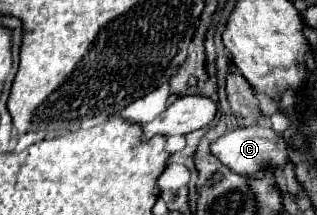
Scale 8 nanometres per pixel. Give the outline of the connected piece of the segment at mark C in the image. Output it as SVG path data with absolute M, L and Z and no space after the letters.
M268 124L240 126L232 132L226 132L224 136L220 136L218 140L214 140L210 144L210 154L214 154L214 158L218 158L220 164L224 164L226 168L230 168L232 172L242 174L242 176L254 176L254 174L262 172L264 168L284 168L286 160L288 160L288 150L286 150L284 138L276 136Z

